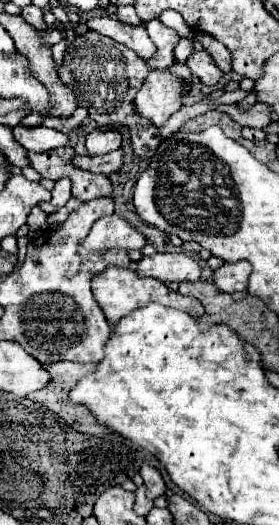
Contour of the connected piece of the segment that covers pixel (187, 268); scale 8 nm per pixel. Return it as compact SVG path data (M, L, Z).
M155 253L137 263L139 277L153 277L161 283L197 281L201 275L199 263L185 253Z

